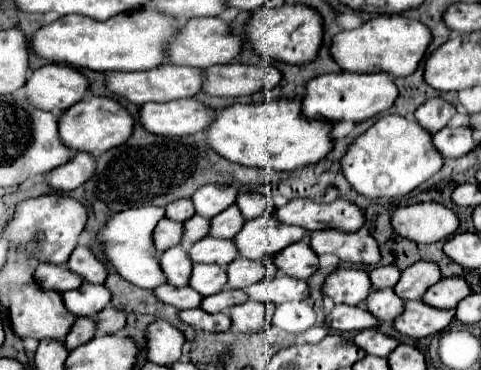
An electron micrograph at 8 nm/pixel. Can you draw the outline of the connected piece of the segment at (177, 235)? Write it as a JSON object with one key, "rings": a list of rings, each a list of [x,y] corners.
{"rings":[[[169,218],[159,220],[157,228],[153,230],[153,244],[155,244],[157,252],[163,252],[167,248],[181,244],[181,224],[173,222]]]}

